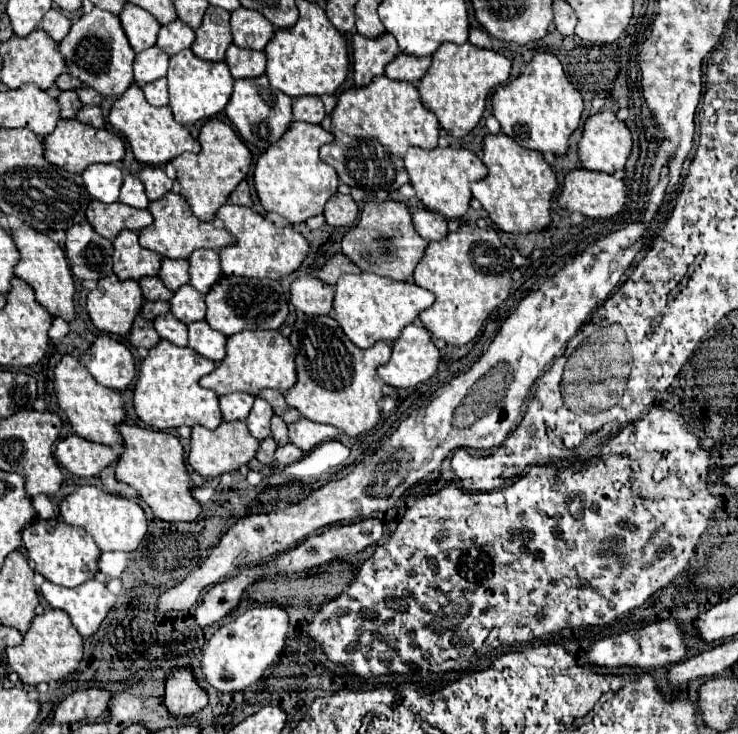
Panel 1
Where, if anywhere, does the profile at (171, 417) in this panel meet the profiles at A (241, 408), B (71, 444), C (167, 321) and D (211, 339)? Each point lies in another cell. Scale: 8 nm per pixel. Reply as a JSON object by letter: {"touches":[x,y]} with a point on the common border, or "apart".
{"A":{"touches":[220,408]},"B":"apart","C":{"touches":[173,342]},"D":{"touches":[202,354]}}

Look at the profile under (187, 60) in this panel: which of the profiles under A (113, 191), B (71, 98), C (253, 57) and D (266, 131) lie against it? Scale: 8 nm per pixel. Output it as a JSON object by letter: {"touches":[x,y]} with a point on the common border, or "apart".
{"A":"apart","B":"apart","C":{"touches":[229,70]},"D":{"touches":[230,96]}}

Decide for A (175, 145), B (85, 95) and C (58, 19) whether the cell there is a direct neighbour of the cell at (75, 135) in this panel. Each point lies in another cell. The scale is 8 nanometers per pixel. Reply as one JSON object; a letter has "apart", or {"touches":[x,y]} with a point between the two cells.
{"A":{"touches":[122,137]},"B":"apart","C":"apart"}

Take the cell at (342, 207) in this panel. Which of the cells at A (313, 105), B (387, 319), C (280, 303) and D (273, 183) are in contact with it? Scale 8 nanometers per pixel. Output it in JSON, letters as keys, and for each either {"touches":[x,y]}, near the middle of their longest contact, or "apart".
{"A":"apart","B":"apart","C":"apart","D":{"touches":[328,200]}}

